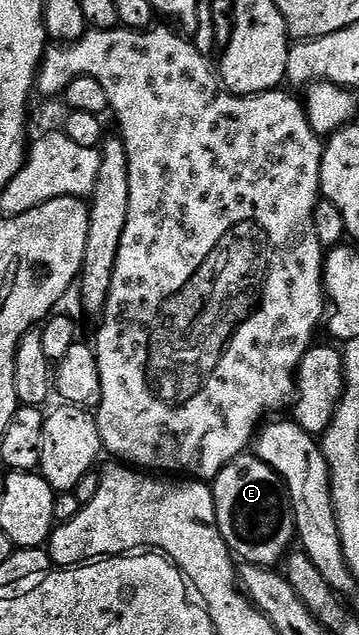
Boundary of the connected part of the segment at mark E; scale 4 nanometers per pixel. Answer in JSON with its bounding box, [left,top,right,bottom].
[210,453,296,568]

